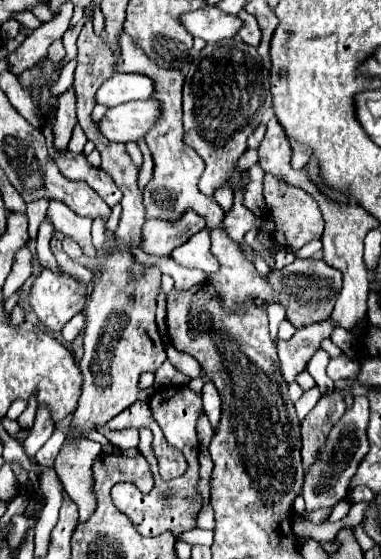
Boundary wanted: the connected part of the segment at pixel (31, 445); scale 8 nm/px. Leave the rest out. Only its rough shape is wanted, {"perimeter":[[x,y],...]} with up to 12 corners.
{"perimeter":[[49,411],[35,417],[33,431],[23,441],[30,458],[51,437],[55,423]]}

